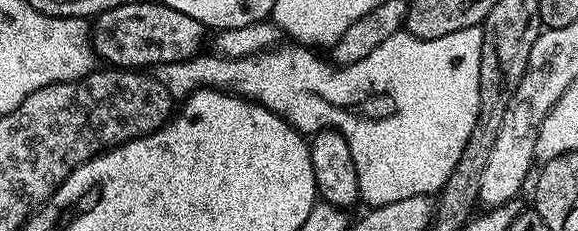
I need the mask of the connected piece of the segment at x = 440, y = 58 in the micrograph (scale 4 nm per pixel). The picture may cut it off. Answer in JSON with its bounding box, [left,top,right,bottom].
[338,25,482,207]

